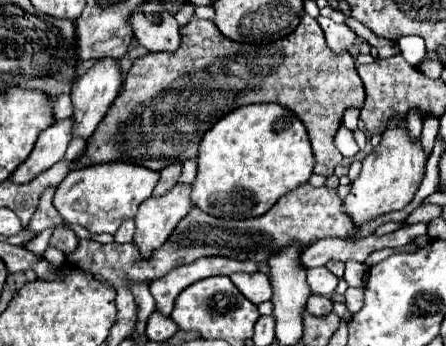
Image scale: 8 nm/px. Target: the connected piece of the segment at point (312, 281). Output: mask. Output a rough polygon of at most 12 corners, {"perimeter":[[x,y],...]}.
{"perimeter":[[310,268],[312,294],[330,296],[338,278],[326,268]]}

